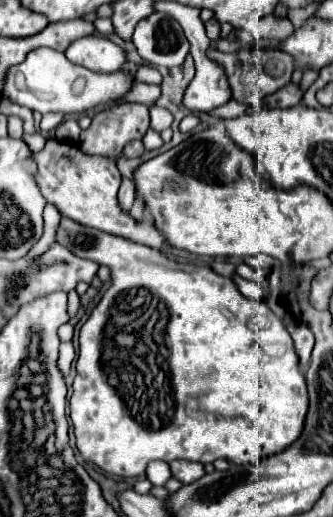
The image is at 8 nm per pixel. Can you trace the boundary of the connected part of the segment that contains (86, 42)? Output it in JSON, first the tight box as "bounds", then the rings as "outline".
{"bounds":[66,35,126,73],"outline":[[[86,35],[76,39],[66,49],[66,57],[72,63],[80,63],[82,67],[98,73],[118,71],[126,63],[126,51],[102,35]]]}

